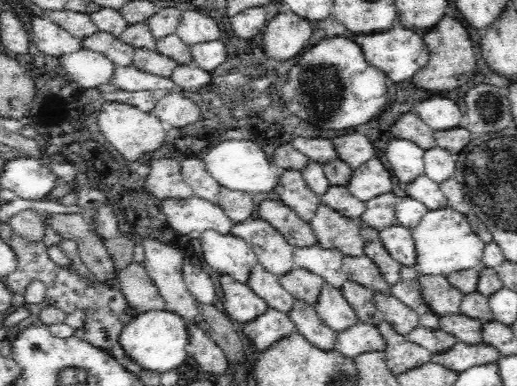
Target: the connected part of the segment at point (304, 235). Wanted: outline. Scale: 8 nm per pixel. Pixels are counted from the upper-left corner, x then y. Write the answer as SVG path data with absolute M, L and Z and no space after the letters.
M270 198L263 200L258 205L257 214L262 220L272 224L295 248L306 248L307 245L317 244L311 224L302 220L282 201Z

